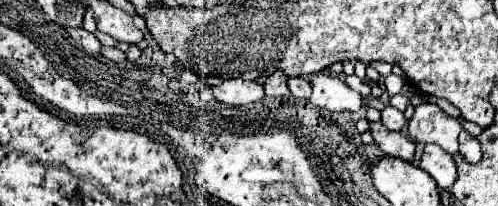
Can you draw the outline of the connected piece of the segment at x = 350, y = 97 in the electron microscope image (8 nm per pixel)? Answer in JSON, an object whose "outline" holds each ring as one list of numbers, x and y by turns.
{"outline":[[315,74,311,78,311,104,329,104,329,112,355,112,363,106,363,96,349,88,341,78,327,76,327,74]]}

